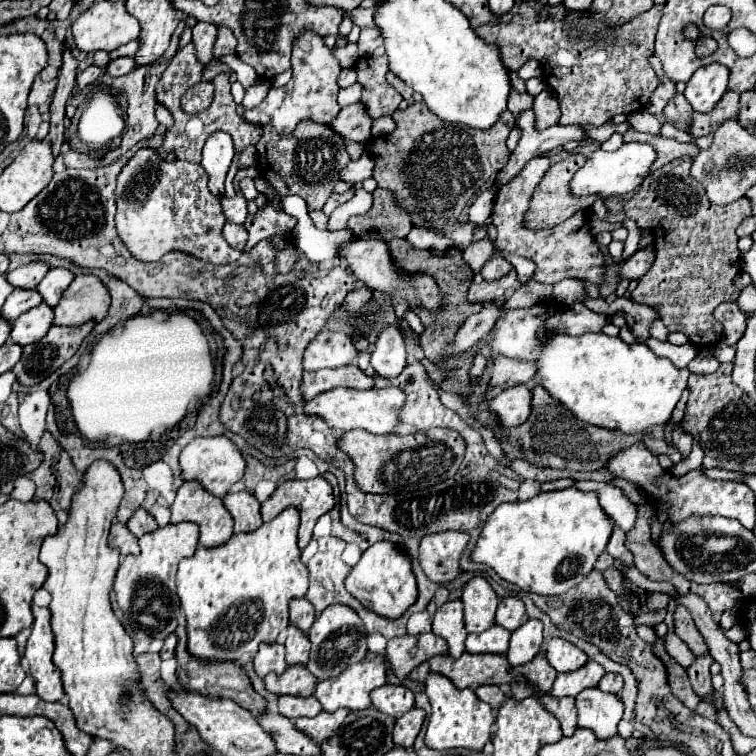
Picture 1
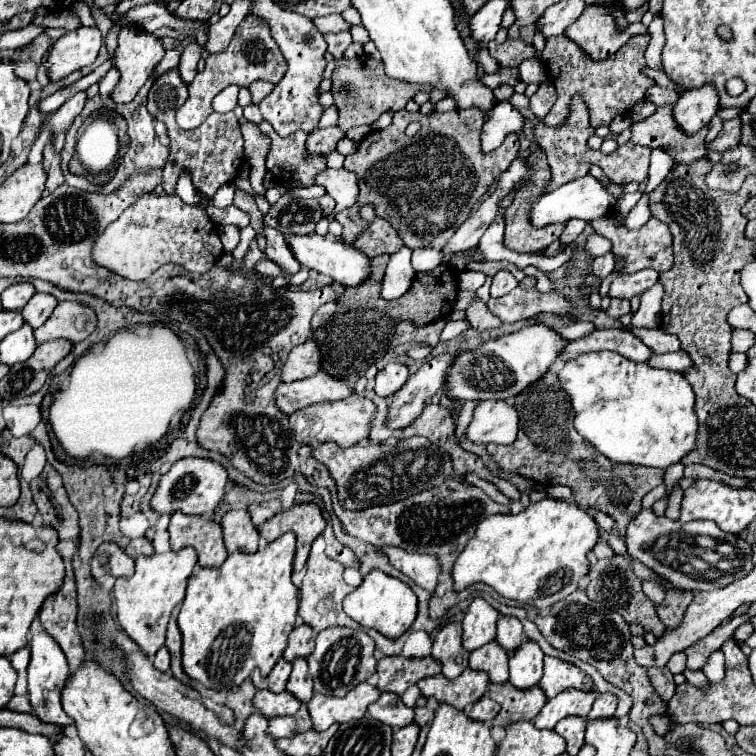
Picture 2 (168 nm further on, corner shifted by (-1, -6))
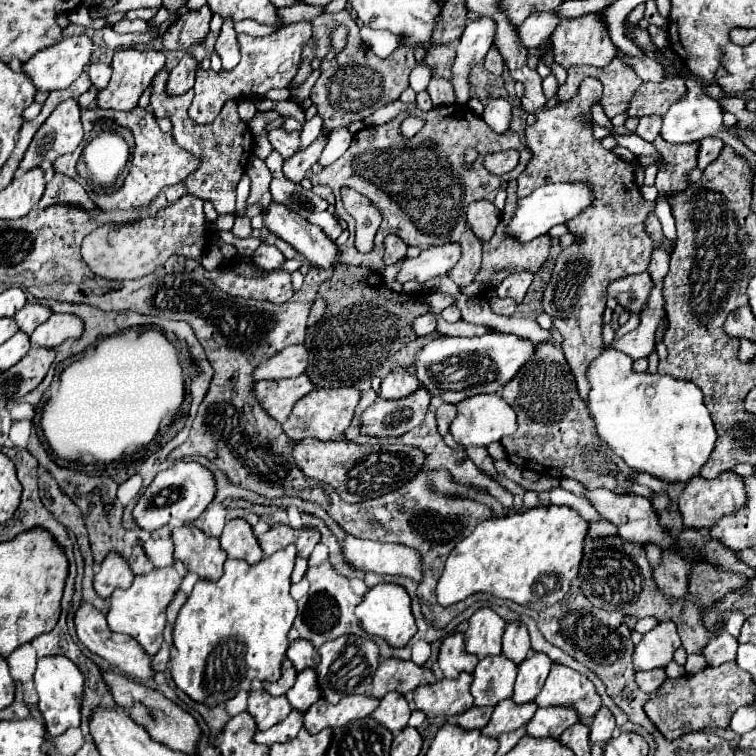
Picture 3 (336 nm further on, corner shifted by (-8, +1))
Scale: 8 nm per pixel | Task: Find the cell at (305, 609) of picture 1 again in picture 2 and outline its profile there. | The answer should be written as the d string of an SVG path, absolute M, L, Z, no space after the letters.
M300 623L288 635L288 645L284 651L284 659L292 661L296 657L308 657L314 651L314 631L308 623Z

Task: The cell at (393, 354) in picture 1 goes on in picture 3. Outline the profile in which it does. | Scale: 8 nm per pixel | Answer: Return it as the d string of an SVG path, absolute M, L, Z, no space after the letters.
M395 368L383 382L381 382L381 398L385 400L401 400L419 388L417 378L407 368Z

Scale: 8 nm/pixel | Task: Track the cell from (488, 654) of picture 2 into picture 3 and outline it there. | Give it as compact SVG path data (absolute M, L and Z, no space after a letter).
M503 654L479 660L471 684L471 696L475 698L473 704L495 706L501 700L511 698L515 676L517 676L517 666Z

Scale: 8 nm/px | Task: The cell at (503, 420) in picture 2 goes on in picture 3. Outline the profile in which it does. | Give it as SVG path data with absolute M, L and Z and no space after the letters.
M479 394L457 404L457 416L453 418L449 432L461 446L489 446L517 430L517 416L513 408L499 394Z

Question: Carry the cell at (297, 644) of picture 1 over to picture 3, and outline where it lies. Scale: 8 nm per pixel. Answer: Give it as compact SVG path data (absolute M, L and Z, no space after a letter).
M311 668L303 670L297 676L293 688L285 696L287 696L287 700L289 700L289 704L291 704L293 710L305 714L307 708L311 708L311 704L315 704L315 700L319 700L319 696L321 696L319 688L317 688L317 676L315 676L315 672Z

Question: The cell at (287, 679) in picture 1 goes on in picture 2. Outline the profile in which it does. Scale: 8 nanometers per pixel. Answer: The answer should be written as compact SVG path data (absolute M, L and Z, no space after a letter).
M260 689L254 695L254 707L260 709L262 715L266 717L276 717L276 715L294 715L302 707L302 703L298 699L292 699L288 691L274 693L268 689Z

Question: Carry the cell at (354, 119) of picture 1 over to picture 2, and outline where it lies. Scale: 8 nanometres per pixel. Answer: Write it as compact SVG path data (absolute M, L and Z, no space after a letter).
M336 125L334 127L326 127L326 129L316 129L316 133L312 131L306 143L306 149L310 153L318 153L318 155L328 155L332 151L336 151L336 145L340 139L346 137L346 131L340 131Z

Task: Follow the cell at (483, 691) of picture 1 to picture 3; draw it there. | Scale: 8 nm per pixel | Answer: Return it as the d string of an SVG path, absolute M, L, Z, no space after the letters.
M485 706L485 708L471 708L465 714L461 714L455 724L465 728L465 730L481 730L489 722L491 712L493 712L493 708L489 708L489 706Z

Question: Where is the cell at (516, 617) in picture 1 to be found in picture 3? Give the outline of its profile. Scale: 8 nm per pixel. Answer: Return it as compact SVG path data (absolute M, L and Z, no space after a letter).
M521 622L507 624L503 634L503 656L509 656L511 662L521 664L521 660L529 656L529 650L531 650L531 644L529 644L529 634L525 624Z

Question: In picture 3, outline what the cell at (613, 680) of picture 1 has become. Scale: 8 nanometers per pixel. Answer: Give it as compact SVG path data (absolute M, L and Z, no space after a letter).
M601 708L601 712L595 714L595 718L593 718L589 738L591 738L593 744L603 746L607 740L611 740L613 730L615 730L615 718L613 718L613 714L607 708Z

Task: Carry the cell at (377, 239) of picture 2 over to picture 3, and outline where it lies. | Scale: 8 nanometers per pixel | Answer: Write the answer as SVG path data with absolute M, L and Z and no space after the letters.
M395 234L387 236L385 238L385 264L389 266L389 264L395 264L395 262L403 260L405 250L407 250L407 244L399 236L395 236Z

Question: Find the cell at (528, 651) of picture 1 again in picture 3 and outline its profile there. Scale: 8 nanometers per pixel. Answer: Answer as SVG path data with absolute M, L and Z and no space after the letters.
M531 652L519 666L517 666L517 680L515 680L515 704L533 702L535 696L541 692L545 678L549 674L551 660L545 654Z

